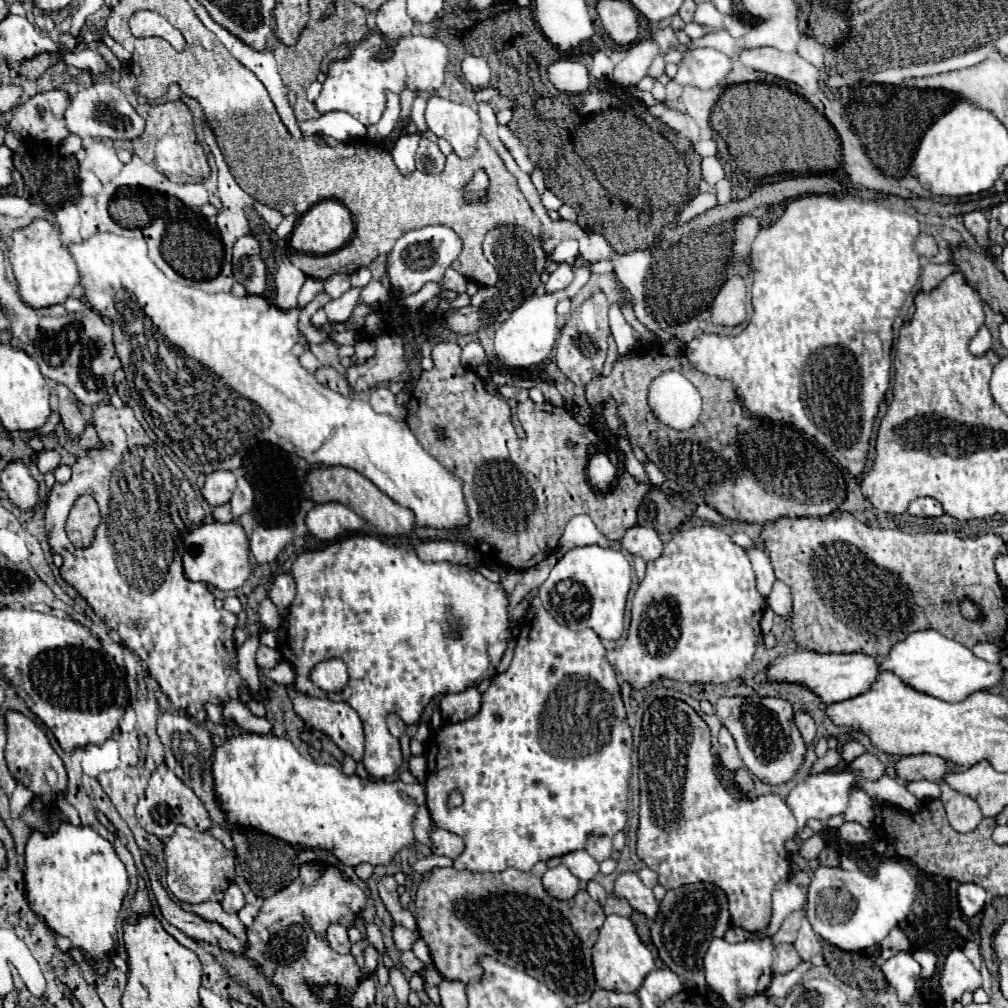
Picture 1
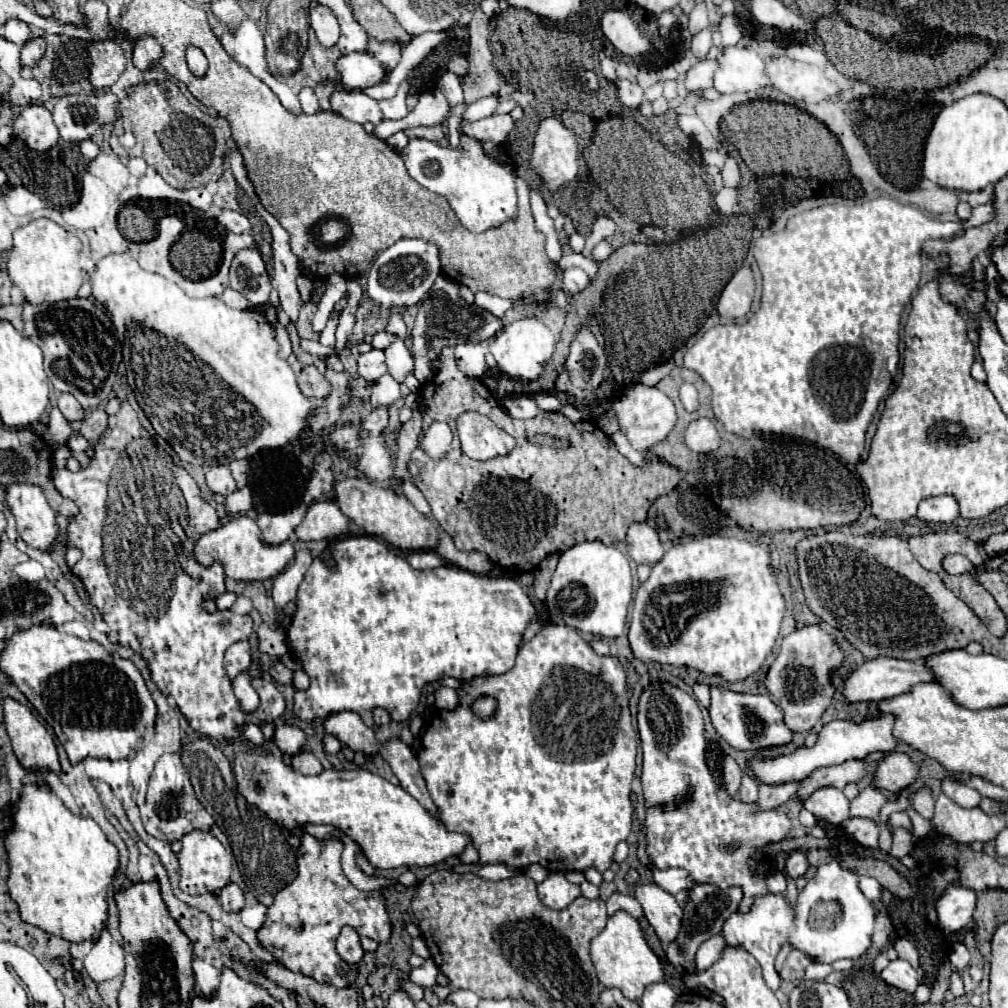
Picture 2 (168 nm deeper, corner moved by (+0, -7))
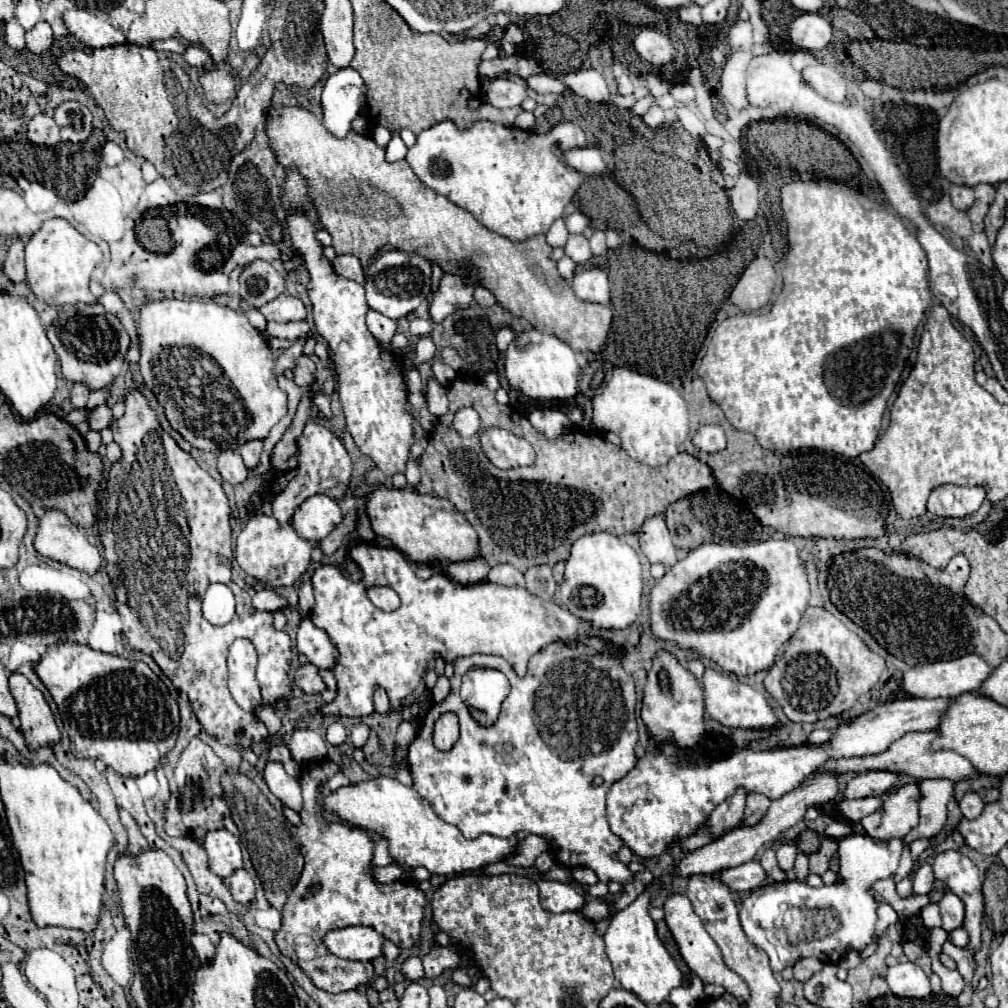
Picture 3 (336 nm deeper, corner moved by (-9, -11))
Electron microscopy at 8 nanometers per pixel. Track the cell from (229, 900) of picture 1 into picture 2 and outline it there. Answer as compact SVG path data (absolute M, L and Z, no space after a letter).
M228 883L226 887L222 887L222 891L218 895L220 895L222 907L226 911L234 911L236 913L236 911L240 911L244 907L244 893L236 883Z

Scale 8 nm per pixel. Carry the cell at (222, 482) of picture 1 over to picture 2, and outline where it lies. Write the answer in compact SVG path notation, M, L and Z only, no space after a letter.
M228 465L208 467L206 469L206 483L214 493L220 493L220 495L230 495L236 489L234 477L230 475L230 467Z

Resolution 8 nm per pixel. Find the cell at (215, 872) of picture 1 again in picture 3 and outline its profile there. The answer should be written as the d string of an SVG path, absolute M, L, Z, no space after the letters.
M227 829L209 831L203 839L203 847L209 857L209 869L221 879L243 867L239 841Z

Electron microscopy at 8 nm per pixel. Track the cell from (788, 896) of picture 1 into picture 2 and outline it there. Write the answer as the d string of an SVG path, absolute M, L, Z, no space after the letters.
M772 871L768 877L766 877L766 883L768 883L768 891L770 893L776 893L776 895L784 895L786 893L786 877L778 871Z

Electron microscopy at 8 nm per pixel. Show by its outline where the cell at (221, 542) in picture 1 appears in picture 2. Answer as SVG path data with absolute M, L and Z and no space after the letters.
M240 515L232 521L228 521L226 525L222 525L220 529L214 529L206 535L200 537L198 545L196 545L196 559L202 565L212 565L216 559L222 561L224 565L224 573L230 579L236 581L266 581L270 577L280 575L288 561L294 559L294 543L286 541L280 545L266 545L260 539L260 529L256 525L256 521L248 515Z

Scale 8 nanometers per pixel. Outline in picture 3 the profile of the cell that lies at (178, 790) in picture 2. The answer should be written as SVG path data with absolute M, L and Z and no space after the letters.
M197 737L191 739L191 743L183 749L175 765L175 773L171 779L171 797L167 799L163 809L167 835L203 839L209 831L223 827L225 817L229 817L229 807L221 797L223 789L219 785L219 779L223 773L225 773L225 765L213 753L213 749Z

